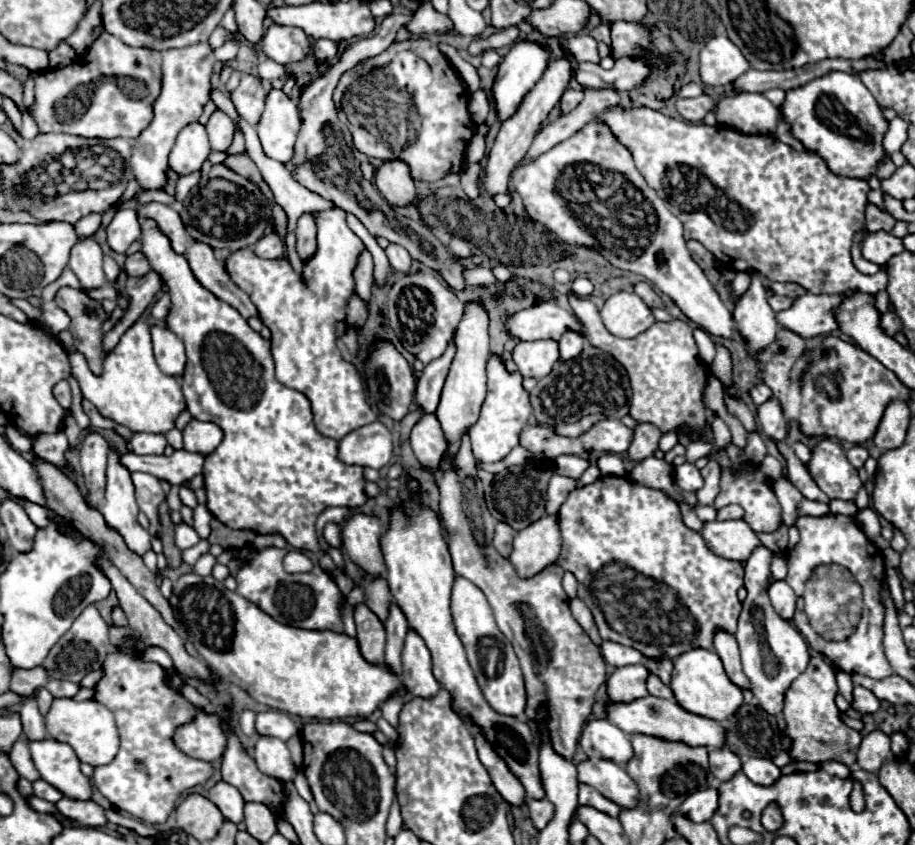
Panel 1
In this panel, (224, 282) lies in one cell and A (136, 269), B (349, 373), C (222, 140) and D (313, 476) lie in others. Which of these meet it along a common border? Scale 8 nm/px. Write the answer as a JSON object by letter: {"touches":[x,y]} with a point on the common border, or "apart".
{"A":"apart","B":{"touches":[241,289]},"C":"apart","D":{"touches":[210,291]}}

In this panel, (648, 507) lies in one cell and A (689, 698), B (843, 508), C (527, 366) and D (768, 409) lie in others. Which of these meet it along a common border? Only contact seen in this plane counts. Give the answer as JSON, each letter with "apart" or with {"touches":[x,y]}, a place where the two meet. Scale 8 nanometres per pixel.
{"A":{"touches":[692,648]},"B":"apart","C":"apart","D":"apart"}

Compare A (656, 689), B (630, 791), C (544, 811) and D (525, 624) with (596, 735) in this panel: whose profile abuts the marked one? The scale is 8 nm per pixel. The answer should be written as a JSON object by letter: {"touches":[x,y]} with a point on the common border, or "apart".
{"A":"apart","B":{"touches":[605,758]},"C":"apart","D":{"touches":[581,732]}}

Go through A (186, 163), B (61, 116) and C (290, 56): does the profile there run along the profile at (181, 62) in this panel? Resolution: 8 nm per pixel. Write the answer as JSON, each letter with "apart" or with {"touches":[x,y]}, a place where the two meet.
{"A":{"touches":[175,140]},"B":{"touches":[155,100]},"C":"apart"}

